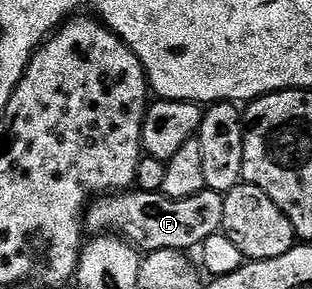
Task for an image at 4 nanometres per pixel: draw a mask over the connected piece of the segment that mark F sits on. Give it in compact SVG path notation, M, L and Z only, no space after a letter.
M203 189L195 196L169 198L160 191L143 193L138 190L110 192L92 199L85 210L85 228L91 234L118 234L138 251L191 251L200 247L207 237L221 230L224 195Z

